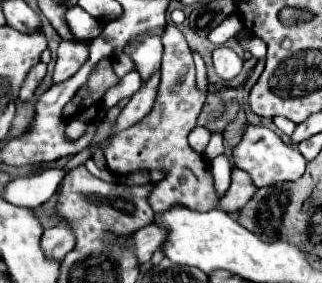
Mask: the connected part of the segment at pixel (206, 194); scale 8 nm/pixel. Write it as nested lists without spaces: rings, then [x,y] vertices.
[[[174,24],[166,26],[162,34],[162,44],[164,44],[164,58],[162,58],[164,82],[158,88],[158,96],[152,112],[144,116],[140,122],[136,122],[134,126],[130,126],[128,130],[114,132],[110,136],[110,142],[102,148],[108,168],[116,176],[126,176],[136,170],[148,170],[148,172],[166,170],[168,174],[162,182],[154,184],[154,190],[150,194],[150,205],[157,215],[174,206],[186,206],[198,212],[206,212],[216,206],[220,206],[226,212],[240,210],[254,196],[256,186],[250,182],[250,176],[244,170],[236,168],[232,172],[232,184],[226,196],[222,200],[216,198],[210,164],[206,164],[202,156],[188,146],[188,140],[186,140],[190,130],[196,126],[198,114],[204,106],[208,92],[202,92],[196,88],[196,70],[194,70],[192,52],[182,32]]]

